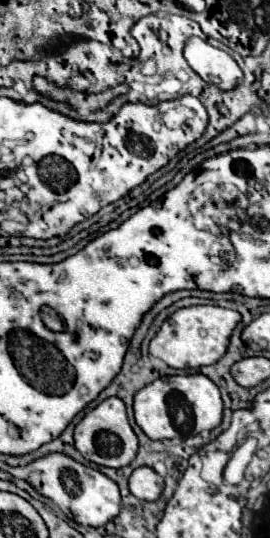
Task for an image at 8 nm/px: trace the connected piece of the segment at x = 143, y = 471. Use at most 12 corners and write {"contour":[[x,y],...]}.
{"contour":[[147,466],[133,470],[131,494],[159,500],[163,478]]}

